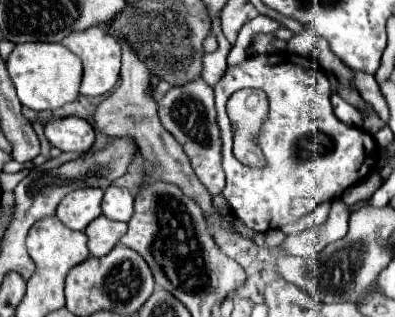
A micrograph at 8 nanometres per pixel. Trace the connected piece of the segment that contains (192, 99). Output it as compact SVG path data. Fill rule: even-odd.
M203 79L191 81L183 87L169 89L159 99L159 119L163 127L181 143L199 181L207 187L211 195L219 195L225 187L225 173L221 167L221 139L219 139L219 127L215 121L213 89Z

